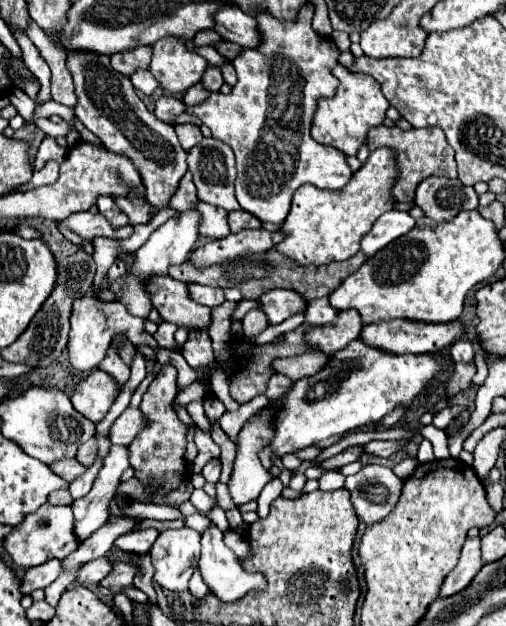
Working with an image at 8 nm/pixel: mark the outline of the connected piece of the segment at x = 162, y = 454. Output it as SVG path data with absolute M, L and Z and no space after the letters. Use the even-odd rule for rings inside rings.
M165 363L161 373L153 379L147 393L143 395L143 401L139 407L145 413L145 417L149 417L149 425L129 445L131 467L135 467L135 477L139 481L143 481L145 487L147 487L149 479L155 479L161 493L167 493L167 491L179 487L179 481L183 479L181 473L183 473L183 453L185 453L185 445L187 445L187 441L185 441L187 427L185 427L185 423L179 421L177 413L171 409L171 401L175 399L175 393L177 393L177 369L171 363ZM161 477L165 477L165 483L161 483Z

